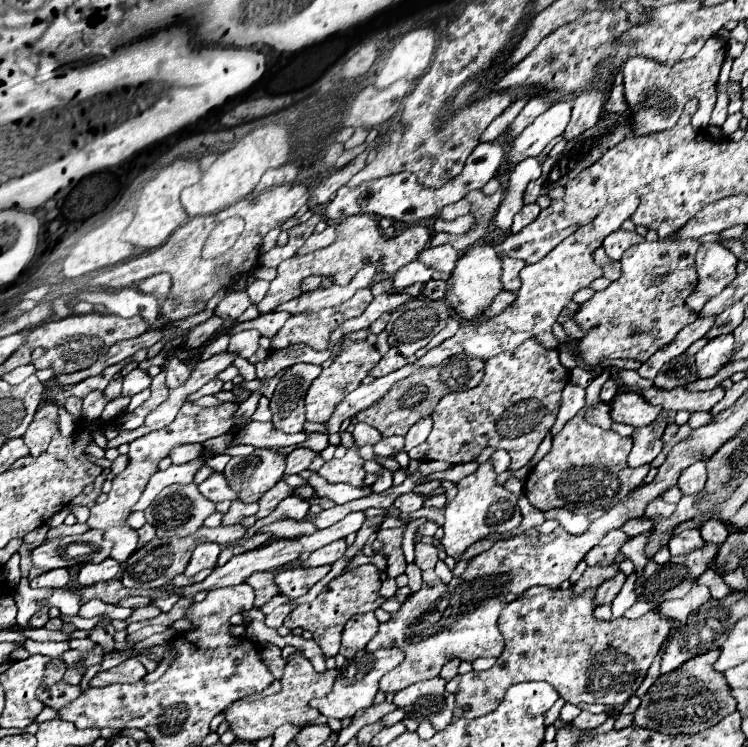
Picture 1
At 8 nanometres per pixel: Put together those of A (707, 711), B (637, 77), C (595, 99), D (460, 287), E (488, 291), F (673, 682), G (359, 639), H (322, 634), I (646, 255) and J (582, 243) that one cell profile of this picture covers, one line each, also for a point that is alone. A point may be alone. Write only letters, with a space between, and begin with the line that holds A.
A F
B
C
D E
G
H
I
J

